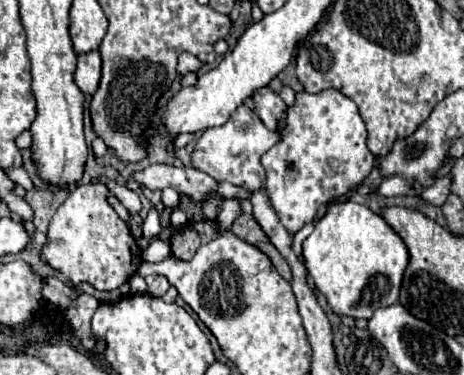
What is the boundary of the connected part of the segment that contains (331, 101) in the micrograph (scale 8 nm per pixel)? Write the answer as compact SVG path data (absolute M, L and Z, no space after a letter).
M337 90L297 94L297 102L287 110L281 140L261 158L267 172L265 190L271 206L291 236L299 232L305 222L313 220L323 204L349 194L369 176L375 156L367 150L365 140L365 124L355 102L347 96Z

